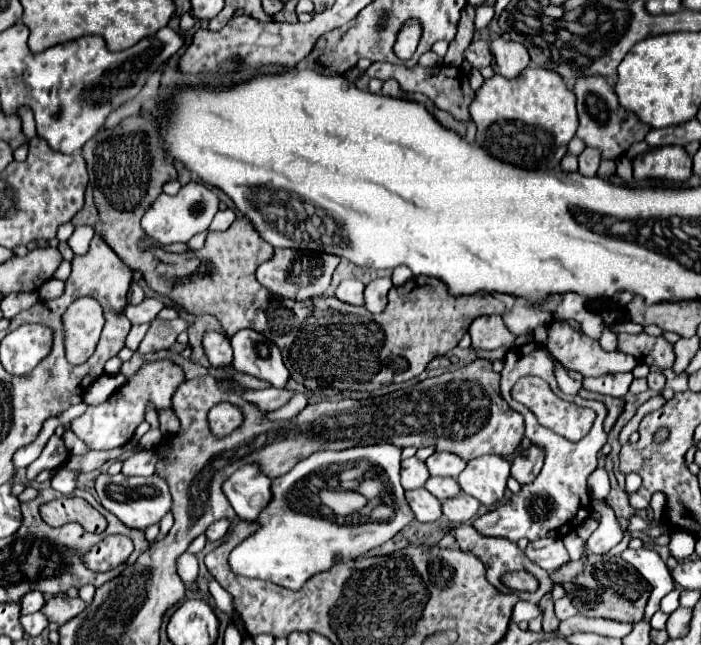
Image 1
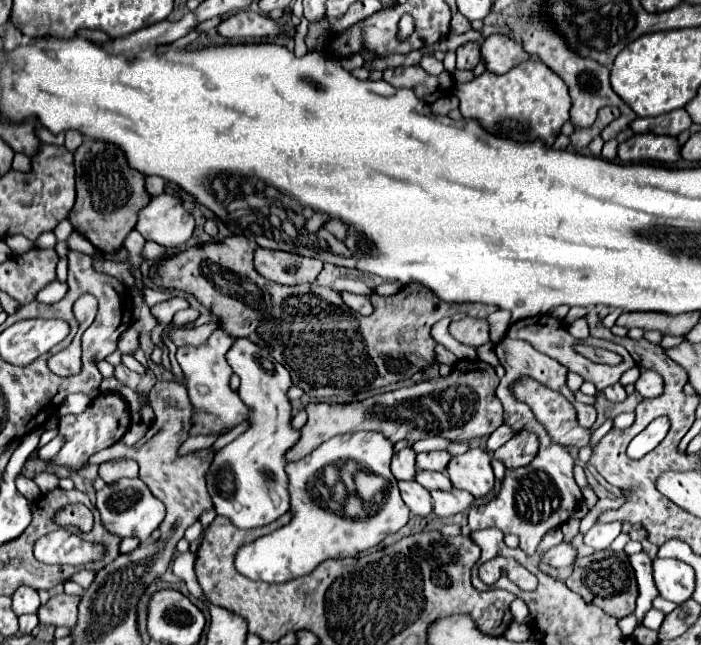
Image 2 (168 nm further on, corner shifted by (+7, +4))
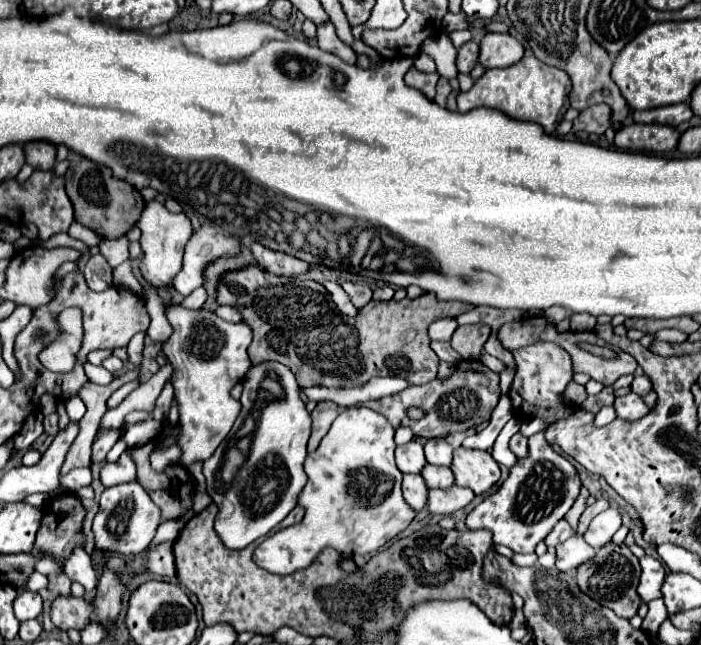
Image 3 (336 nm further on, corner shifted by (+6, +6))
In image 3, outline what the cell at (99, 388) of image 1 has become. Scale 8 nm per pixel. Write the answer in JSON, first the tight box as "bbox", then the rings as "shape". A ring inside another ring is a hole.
{"bbox":[65,396,85,422],"shape":[[[73,396],[73,398],[69,398],[69,400],[65,402],[65,410],[67,410],[71,422],[77,422],[77,420],[81,420],[83,414],[85,414],[85,404],[83,404],[83,400],[81,400],[79,396]]]}

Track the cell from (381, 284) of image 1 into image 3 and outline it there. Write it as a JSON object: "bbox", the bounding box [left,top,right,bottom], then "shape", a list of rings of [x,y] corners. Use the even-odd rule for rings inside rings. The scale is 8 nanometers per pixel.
{"bbox":[323,282,357,316],"shape":[[[323,282],[323,286],[327,288],[327,292],[331,294],[331,300],[337,304],[337,308],[347,314],[347,316],[357,316],[357,308],[351,304],[349,296],[343,292],[343,288],[337,284],[337,282]]]}

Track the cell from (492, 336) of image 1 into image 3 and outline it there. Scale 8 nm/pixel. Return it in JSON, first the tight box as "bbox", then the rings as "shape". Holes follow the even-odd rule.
{"bbox":[451,324,491,360],"shape":[[[485,324],[459,326],[451,338],[451,346],[467,360],[479,360],[483,352],[483,344],[487,342],[491,328]]]}

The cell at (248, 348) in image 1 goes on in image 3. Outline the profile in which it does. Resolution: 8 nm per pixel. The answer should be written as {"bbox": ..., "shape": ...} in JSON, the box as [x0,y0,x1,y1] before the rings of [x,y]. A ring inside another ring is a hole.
{"bbox":[203,362,311,550],"shape":[[[267,362],[259,366],[251,366],[243,380],[243,396],[241,396],[241,412],[231,428],[229,436],[221,442],[215,454],[203,462],[203,476],[207,480],[207,494],[219,506],[219,514],[215,516],[213,528],[221,538],[223,546],[229,550],[241,550],[253,540],[267,536],[295,506],[297,496],[307,484],[307,476],[303,472],[303,462],[307,456],[307,442],[311,436],[311,414],[307,412],[295,376],[283,364]]]}

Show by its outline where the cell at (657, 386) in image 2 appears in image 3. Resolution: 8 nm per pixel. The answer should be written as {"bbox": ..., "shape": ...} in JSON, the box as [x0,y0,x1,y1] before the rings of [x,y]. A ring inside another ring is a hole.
{"bbox":[631,374,653,396],"shape":[[[645,374],[643,376],[635,376],[635,380],[631,384],[631,392],[635,392],[637,396],[645,396],[651,390],[653,390],[653,384],[651,384],[651,380]]]}

